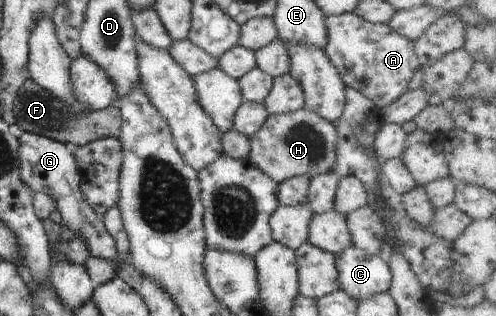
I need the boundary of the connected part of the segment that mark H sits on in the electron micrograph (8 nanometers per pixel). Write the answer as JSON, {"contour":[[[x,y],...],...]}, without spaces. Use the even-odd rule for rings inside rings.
{"contour":[[[303,109],[286,114],[267,116],[261,129],[250,139],[249,161],[262,169],[277,183],[290,177],[314,176],[331,171],[336,160],[336,127],[313,113]]]}

